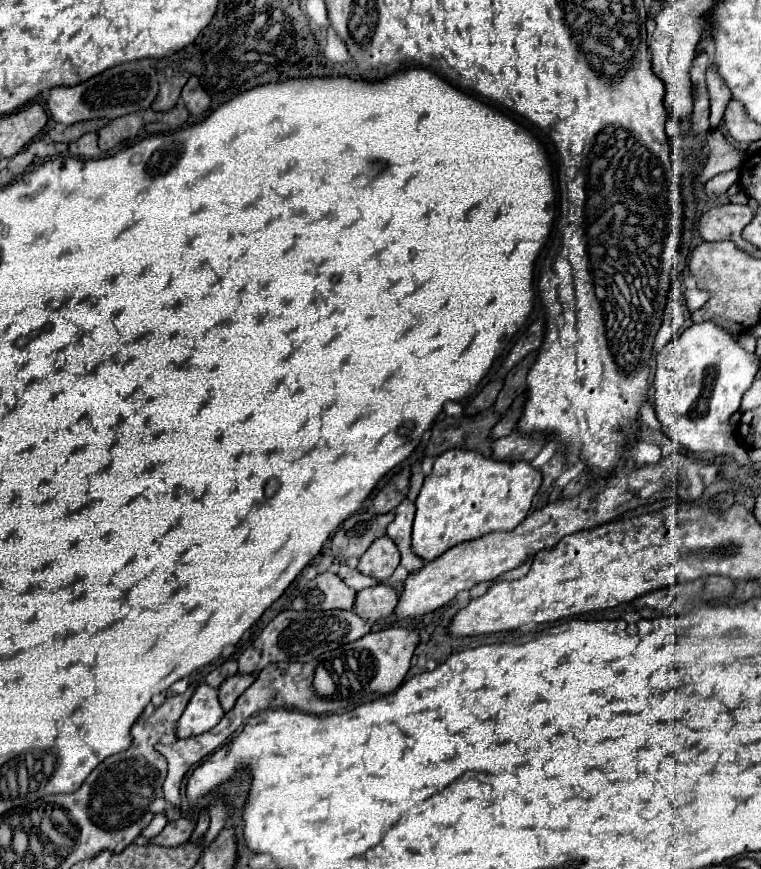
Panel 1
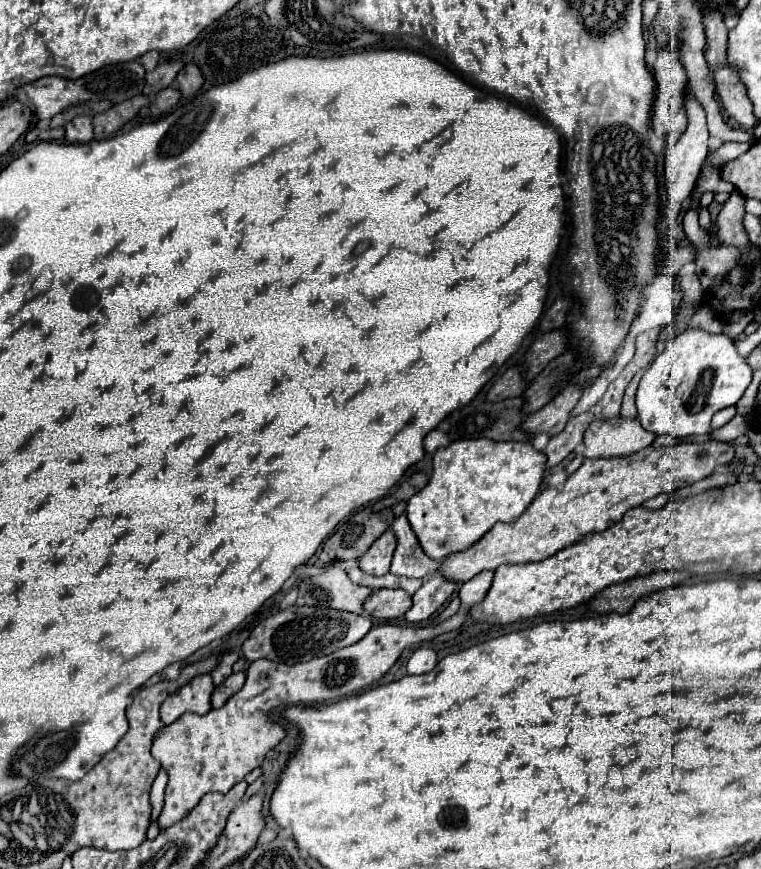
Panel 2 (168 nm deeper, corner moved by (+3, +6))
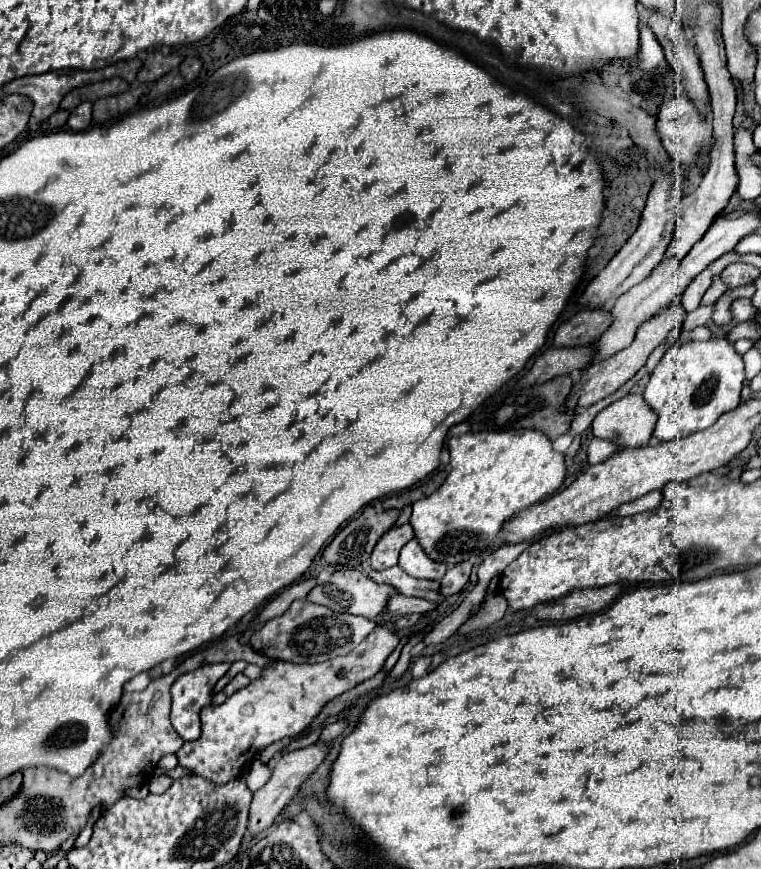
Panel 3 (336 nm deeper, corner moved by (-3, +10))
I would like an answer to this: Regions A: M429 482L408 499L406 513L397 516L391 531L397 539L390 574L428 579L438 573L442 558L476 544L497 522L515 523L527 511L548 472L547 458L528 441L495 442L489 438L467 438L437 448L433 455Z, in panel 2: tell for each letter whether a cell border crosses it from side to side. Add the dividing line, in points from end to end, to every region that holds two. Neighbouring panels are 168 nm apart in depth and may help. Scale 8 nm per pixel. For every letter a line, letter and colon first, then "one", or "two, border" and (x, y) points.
A: two, border (406, 513), (408, 524), (424, 553), (428, 557), (439, 561)

